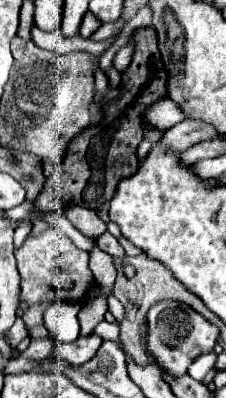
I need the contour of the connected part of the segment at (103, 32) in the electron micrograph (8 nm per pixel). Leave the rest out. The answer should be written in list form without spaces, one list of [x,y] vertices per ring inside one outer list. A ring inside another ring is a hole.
[[[119,19],[112,23],[105,23],[100,26],[100,28],[90,37],[92,40],[101,41],[109,38],[110,36],[115,36],[124,27],[124,22]]]

